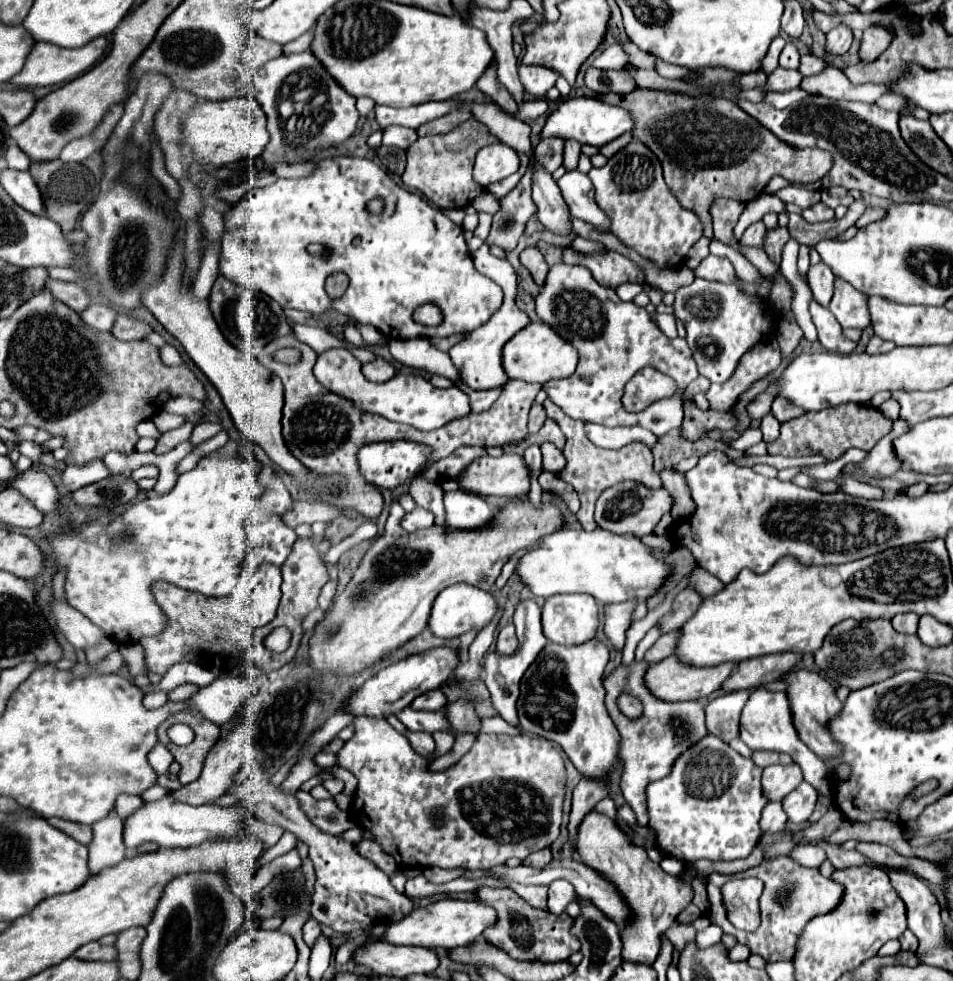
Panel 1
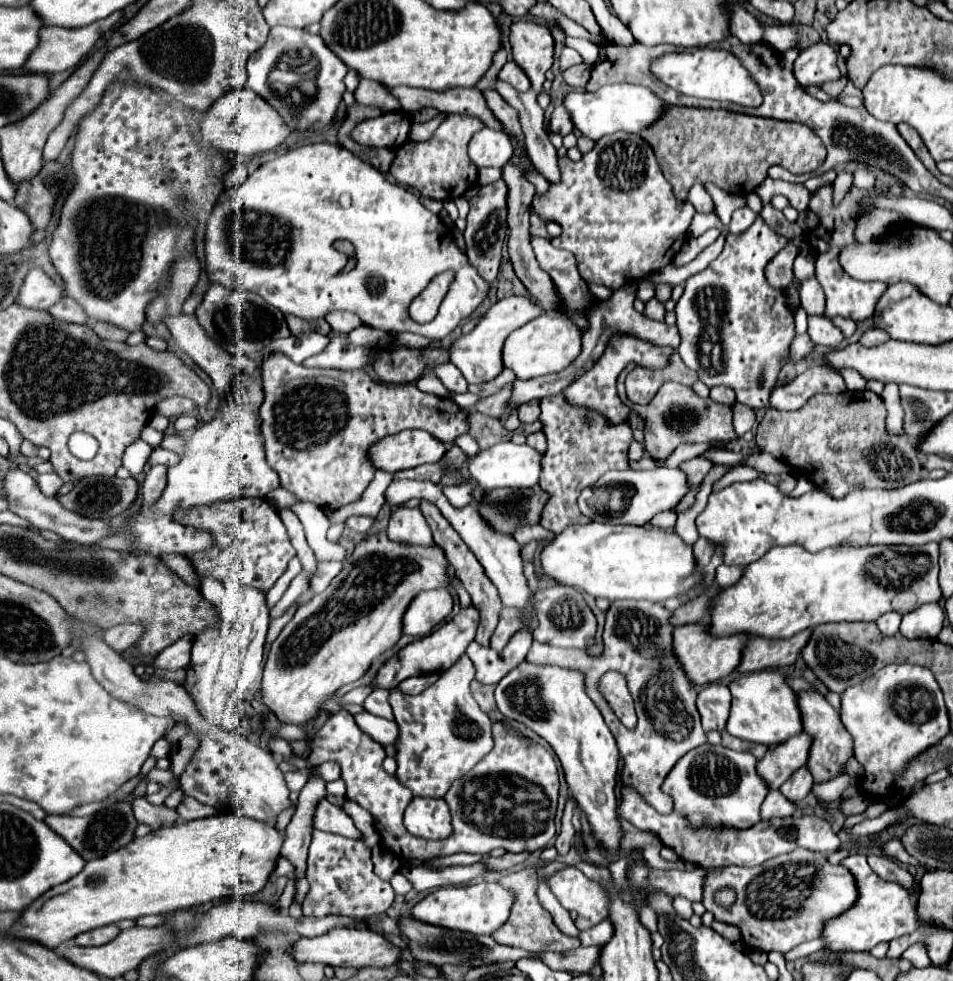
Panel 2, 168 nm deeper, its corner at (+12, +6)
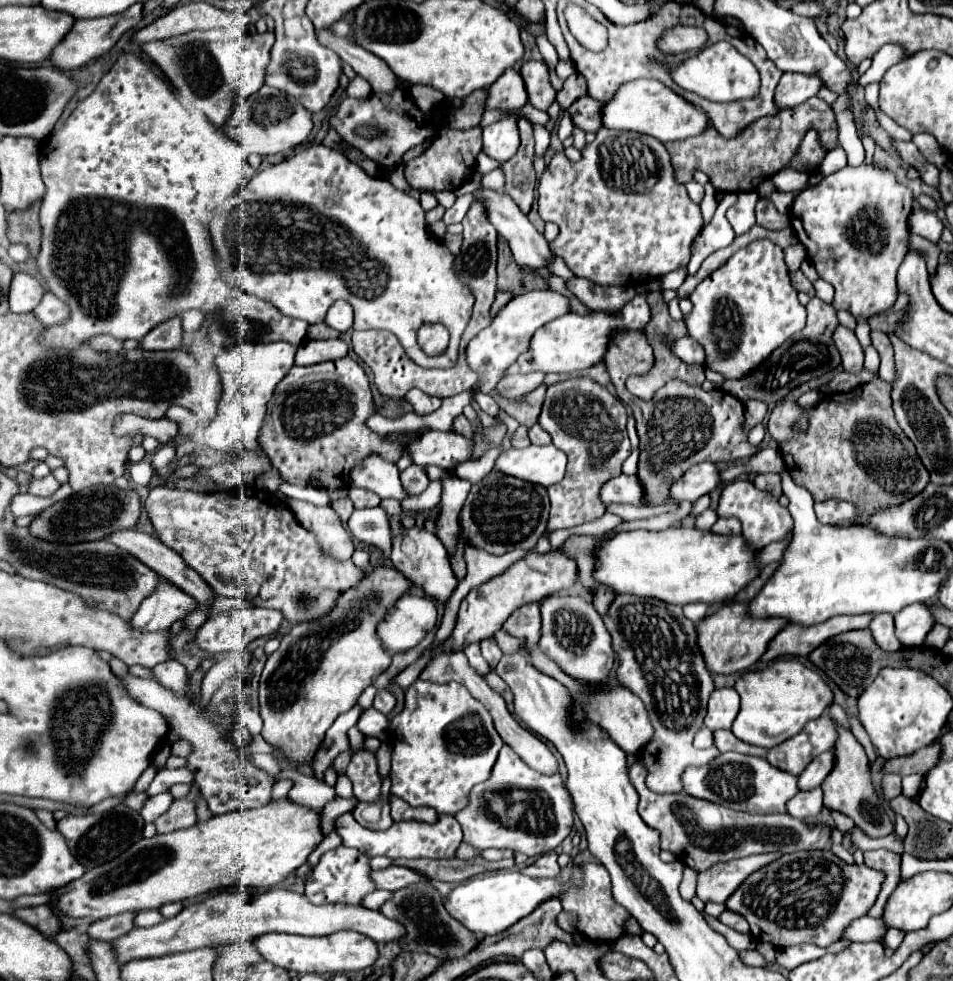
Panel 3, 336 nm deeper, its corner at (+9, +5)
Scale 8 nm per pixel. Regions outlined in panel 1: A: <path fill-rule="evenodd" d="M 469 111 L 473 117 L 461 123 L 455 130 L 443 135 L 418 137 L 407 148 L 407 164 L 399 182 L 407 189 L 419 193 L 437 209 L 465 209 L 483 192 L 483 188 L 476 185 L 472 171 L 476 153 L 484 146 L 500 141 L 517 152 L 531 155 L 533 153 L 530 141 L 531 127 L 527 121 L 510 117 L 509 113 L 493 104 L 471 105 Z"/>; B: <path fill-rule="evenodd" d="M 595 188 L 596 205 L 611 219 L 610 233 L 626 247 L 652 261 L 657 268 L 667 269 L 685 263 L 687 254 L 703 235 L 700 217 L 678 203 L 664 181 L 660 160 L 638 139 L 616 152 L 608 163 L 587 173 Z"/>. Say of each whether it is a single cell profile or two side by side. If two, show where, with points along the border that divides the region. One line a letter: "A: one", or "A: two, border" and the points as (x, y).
A: two, border (473, 117), (482, 122), (499, 140)
B: one

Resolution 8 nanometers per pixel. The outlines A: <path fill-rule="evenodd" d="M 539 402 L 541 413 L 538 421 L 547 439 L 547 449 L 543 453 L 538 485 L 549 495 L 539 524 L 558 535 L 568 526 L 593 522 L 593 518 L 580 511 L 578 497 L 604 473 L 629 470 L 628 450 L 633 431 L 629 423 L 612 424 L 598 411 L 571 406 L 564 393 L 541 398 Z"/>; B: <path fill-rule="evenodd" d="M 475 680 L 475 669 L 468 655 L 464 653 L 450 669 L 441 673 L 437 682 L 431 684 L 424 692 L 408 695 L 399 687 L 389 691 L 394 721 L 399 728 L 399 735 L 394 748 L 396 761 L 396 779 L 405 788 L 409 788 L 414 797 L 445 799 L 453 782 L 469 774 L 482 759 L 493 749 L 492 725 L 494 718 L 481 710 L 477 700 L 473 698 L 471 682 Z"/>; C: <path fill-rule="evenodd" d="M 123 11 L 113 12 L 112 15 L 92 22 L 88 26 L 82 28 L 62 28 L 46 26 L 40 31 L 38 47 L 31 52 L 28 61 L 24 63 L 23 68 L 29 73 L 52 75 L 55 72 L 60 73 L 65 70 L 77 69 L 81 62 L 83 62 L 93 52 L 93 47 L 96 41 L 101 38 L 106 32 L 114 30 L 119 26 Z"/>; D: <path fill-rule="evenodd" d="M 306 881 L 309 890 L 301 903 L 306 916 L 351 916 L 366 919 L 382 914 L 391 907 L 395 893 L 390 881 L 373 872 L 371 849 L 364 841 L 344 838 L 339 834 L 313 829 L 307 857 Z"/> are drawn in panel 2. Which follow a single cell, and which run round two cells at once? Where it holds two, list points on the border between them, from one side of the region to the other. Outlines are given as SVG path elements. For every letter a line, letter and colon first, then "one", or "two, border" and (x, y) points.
A: one
B: one
C: one
D: one

